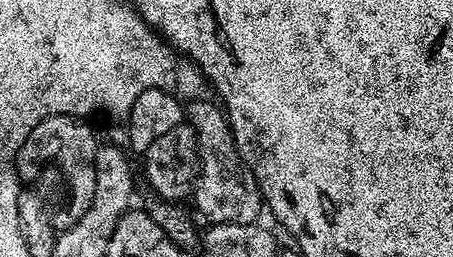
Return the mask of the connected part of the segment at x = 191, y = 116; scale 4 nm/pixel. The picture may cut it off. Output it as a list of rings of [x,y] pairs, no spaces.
[[[196,100],[186,108],[186,120],[196,129],[198,175],[194,181],[196,208],[212,224],[255,224],[261,219],[262,188],[248,173],[249,165],[238,154],[232,127],[219,103]]]

